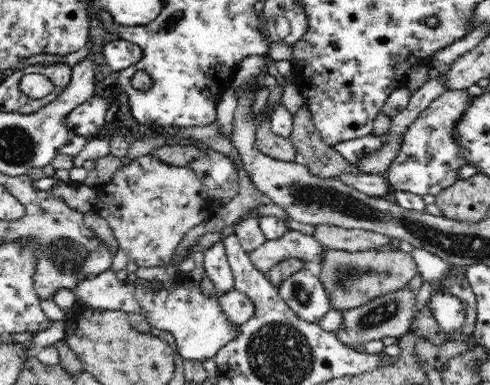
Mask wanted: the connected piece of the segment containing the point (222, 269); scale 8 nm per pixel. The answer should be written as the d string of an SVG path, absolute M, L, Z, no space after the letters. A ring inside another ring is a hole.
M223 241L210 245L204 252L205 274L213 282L219 294L235 288L234 277Z

